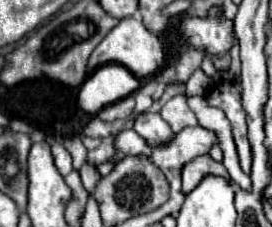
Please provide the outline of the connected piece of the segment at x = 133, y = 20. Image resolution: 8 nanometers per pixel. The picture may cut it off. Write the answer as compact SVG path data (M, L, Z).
M131 16L131 18L123 18L105 38L103 42L93 50L91 58L89 58L89 66L87 72L95 70L97 66L103 66L107 62L117 62L123 64L125 68L129 68L135 76L151 76L155 74L161 66L163 66L163 48L161 42L157 40L155 34L151 34L143 22L139 20L139 16Z

